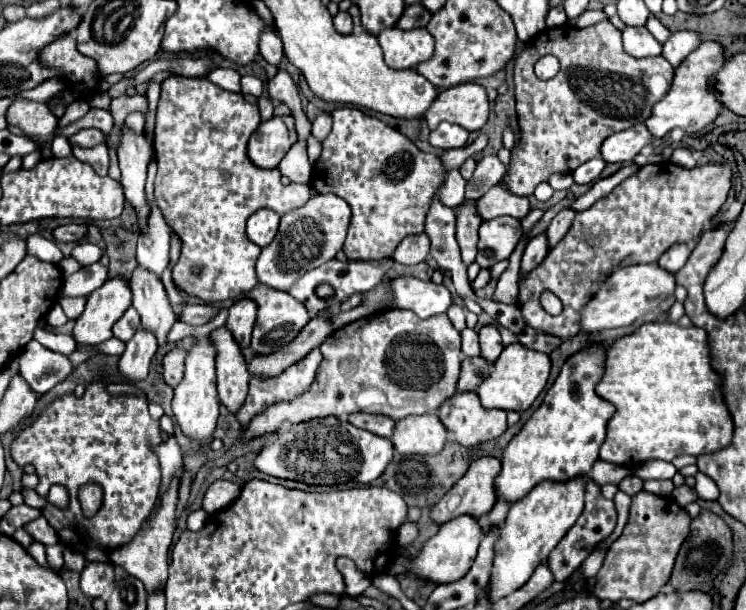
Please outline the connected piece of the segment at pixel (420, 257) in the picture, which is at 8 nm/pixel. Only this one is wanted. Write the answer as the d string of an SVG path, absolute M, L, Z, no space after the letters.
M415 234L407 236L397 250L393 252L393 260L399 264L419 264L425 262L429 254L429 240L427 234Z

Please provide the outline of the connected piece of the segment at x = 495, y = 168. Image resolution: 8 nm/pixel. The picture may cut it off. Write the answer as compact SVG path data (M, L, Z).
M495 154L483 156L477 162L477 168L475 168L471 180L467 182L465 198L467 200L479 200L489 188L493 188L495 184L499 184L499 180L503 178L505 170L507 168L503 166L503 162Z

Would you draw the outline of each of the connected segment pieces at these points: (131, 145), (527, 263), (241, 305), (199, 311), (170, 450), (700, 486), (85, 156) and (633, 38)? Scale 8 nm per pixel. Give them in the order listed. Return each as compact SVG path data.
M123 126L117 154L119 154L121 186L125 190L125 198L137 210L139 226L143 230L149 218L149 208L145 202L145 178L147 178L147 166L151 158L151 146L145 140L145 136L139 136L127 126Z
M539 234L537 238L533 238L527 244L527 248L523 252L523 260L521 260L519 274L527 274L533 268L537 268L543 262L545 256L547 256L547 238L545 238L545 234Z
M241 298L229 308L229 318L227 318L227 328L233 334L235 342L241 348L247 348L251 344L251 330L255 324L255 306L251 300Z
M187 304L183 308L183 322L187 324L193 324L193 326L201 326L201 324L207 324L213 316L217 314L217 308L213 306L193 306L193 304Z
M167 438L167 442L159 444L155 448L157 456L159 456L159 462L161 462L161 472L163 472L163 482L161 482L161 490L167 488L167 484L171 482L171 476L179 470L181 466L181 460L183 460L183 454L181 454L181 448L177 444L175 438Z
M699 472L699 474L695 476L695 480L697 480L695 492L697 492L699 498L703 498L703 500L717 500L719 490L717 490L717 484L715 484L709 476L705 476L705 474Z
M97 144L93 148L81 148L81 146L71 146L73 156L77 156L81 162L91 162L93 170L99 176L107 176L109 172L109 152L105 144Z
M623 28L623 48L633 58L659 56L661 44L651 36L647 28Z

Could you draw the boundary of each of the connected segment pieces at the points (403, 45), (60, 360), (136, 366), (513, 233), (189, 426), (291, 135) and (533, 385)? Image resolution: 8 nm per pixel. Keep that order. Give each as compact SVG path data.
M387 28L379 32L377 38L385 54L385 64L397 70L415 68L433 54L433 36L427 28L407 32L399 28Z
M31 340L19 354L19 374L35 394L45 394L71 374L71 362L65 354L47 350Z
M139 328L135 336L127 342L127 350L119 360L119 370L125 380L135 382L147 378L149 362L157 350L157 338L151 330Z
M499 216L497 220L487 220L479 228L479 252L477 264L489 268L511 256L517 242L523 236L521 222L509 216Z
M195 338L193 346L187 350L185 376L175 388L173 396L173 414L185 436L197 442L207 442L213 438L213 430L219 418L219 396L215 386L215 346L209 342L209 338Z
M275 116L267 122L261 122L259 128L251 134L247 144L247 156L257 168L277 168L281 158L297 142L293 126L287 128L285 118Z
M511 344L501 352L497 362L493 364L491 376L479 384L479 388L477 388L479 402L487 410L495 408L495 410L523 412L535 402L535 398L545 388L547 378L549 378L549 370L551 370L551 360L547 354L529 350L523 344Z

